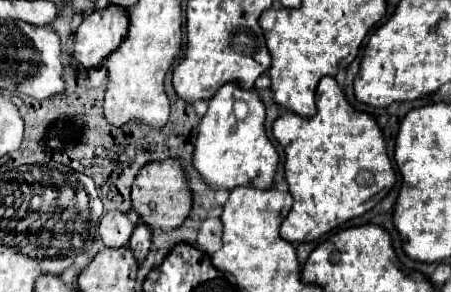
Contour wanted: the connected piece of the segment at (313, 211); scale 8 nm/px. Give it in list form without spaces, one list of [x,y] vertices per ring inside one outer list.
[[[324,76],[316,88],[316,114],[312,118],[300,118],[296,114],[284,112],[272,124],[272,136],[284,148],[284,178],[288,182],[288,192],[294,198],[292,210],[280,226],[280,236],[290,244],[318,240],[340,224],[362,216],[374,208],[396,182],[380,126],[370,114],[354,112],[332,76]]]

